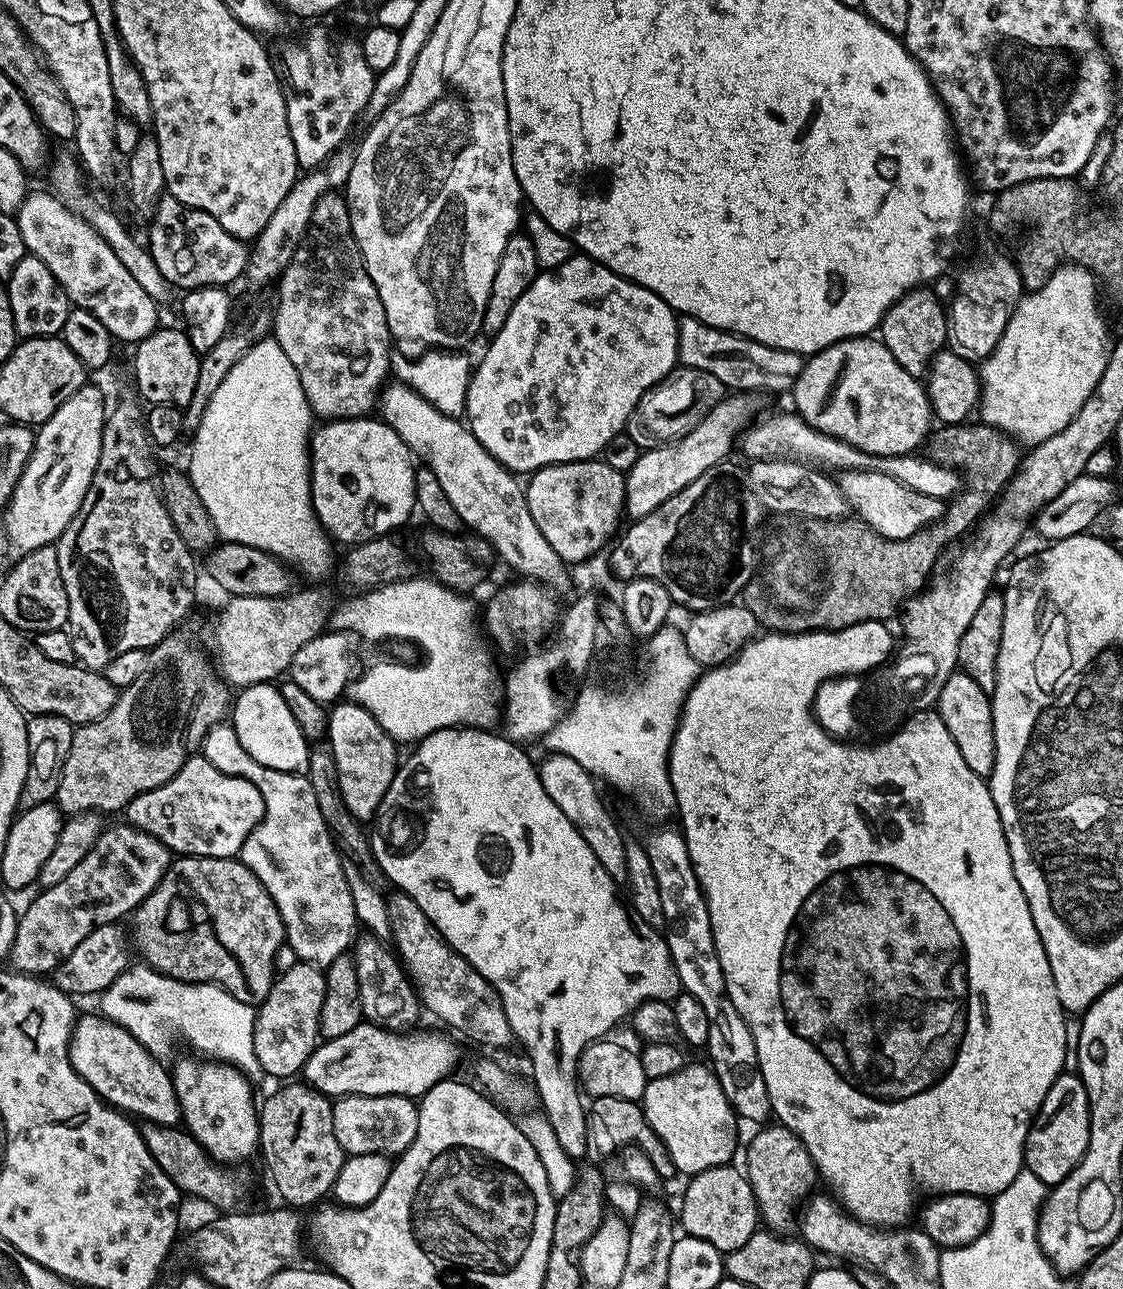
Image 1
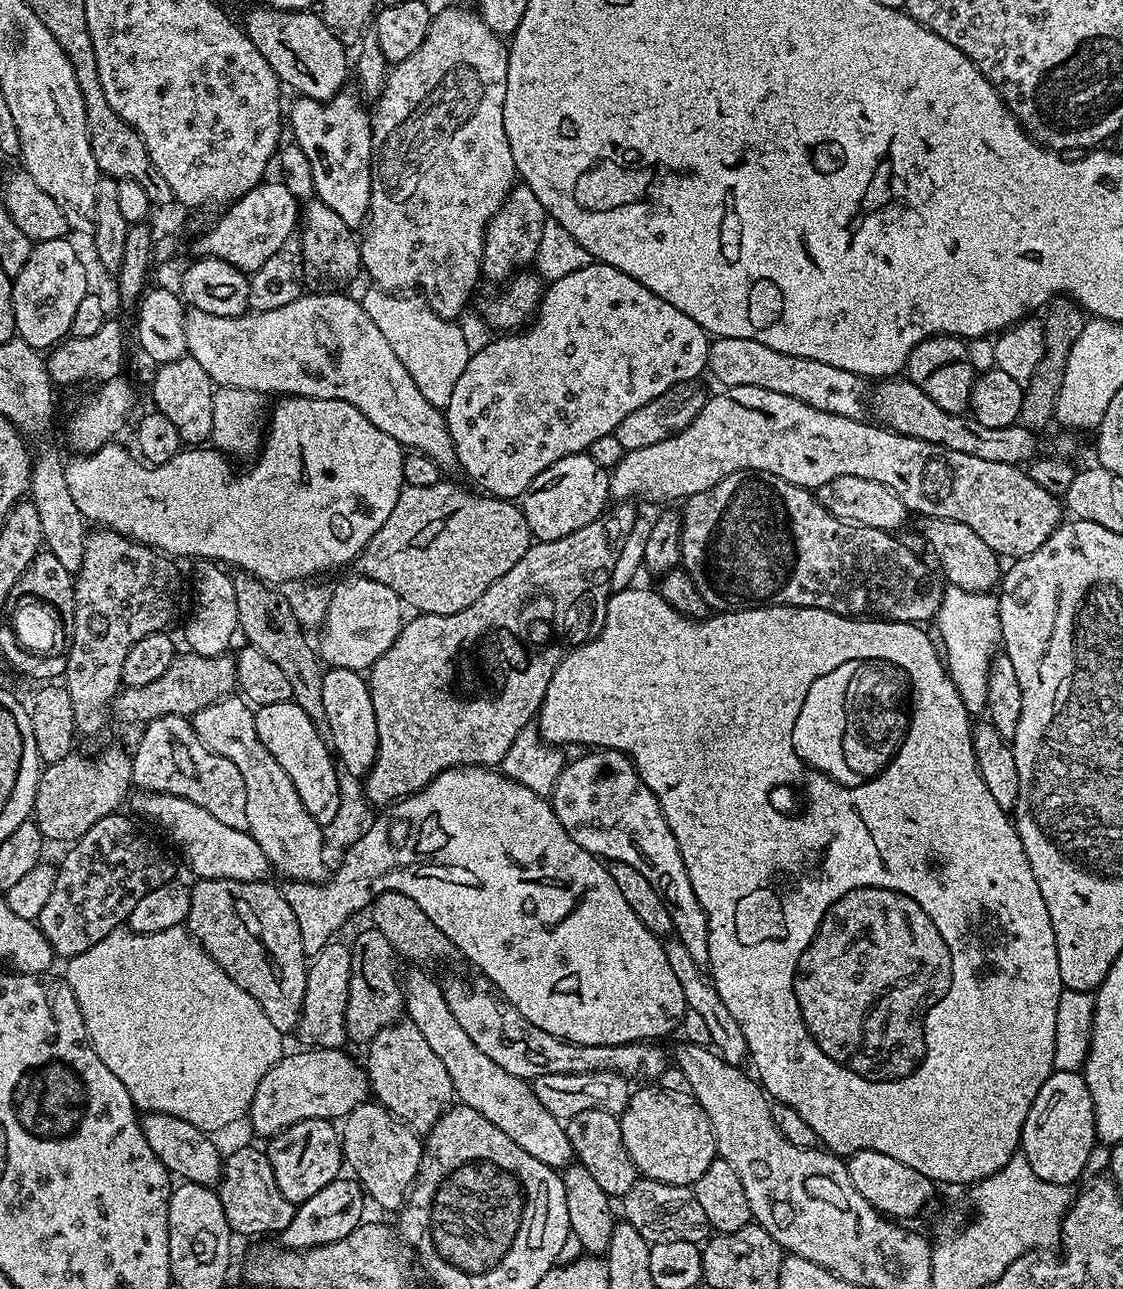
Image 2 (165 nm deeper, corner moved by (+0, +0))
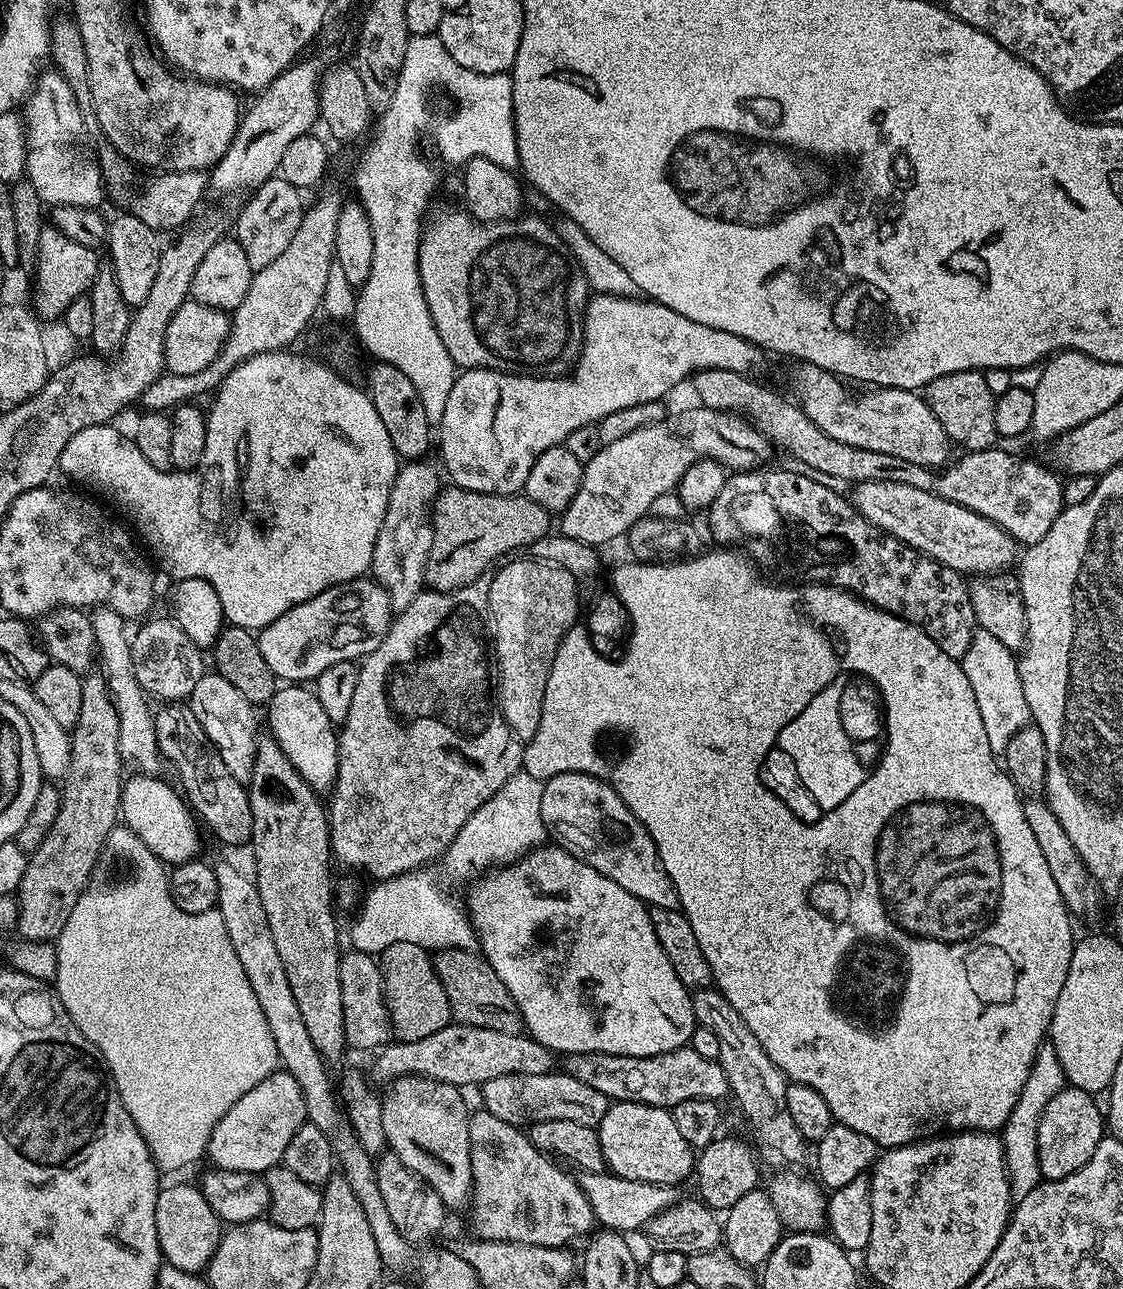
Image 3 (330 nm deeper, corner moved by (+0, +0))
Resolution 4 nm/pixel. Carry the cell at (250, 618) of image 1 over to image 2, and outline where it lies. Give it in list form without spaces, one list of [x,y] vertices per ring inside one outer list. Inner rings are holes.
[[[195,654],[177,655],[176,661],[158,678],[155,682],[150,682],[146,686],[134,686],[133,688],[124,686],[117,692],[110,705],[110,712],[113,717],[116,716],[124,724],[137,724],[143,726],[149,724],[154,718],[163,716],[186,716],[191,718],[198,710],[210,706],[214,702],[224,700],[237,691],[236,683],[236,661],[231,655],[223,654],[214,657],[202,657]]]

